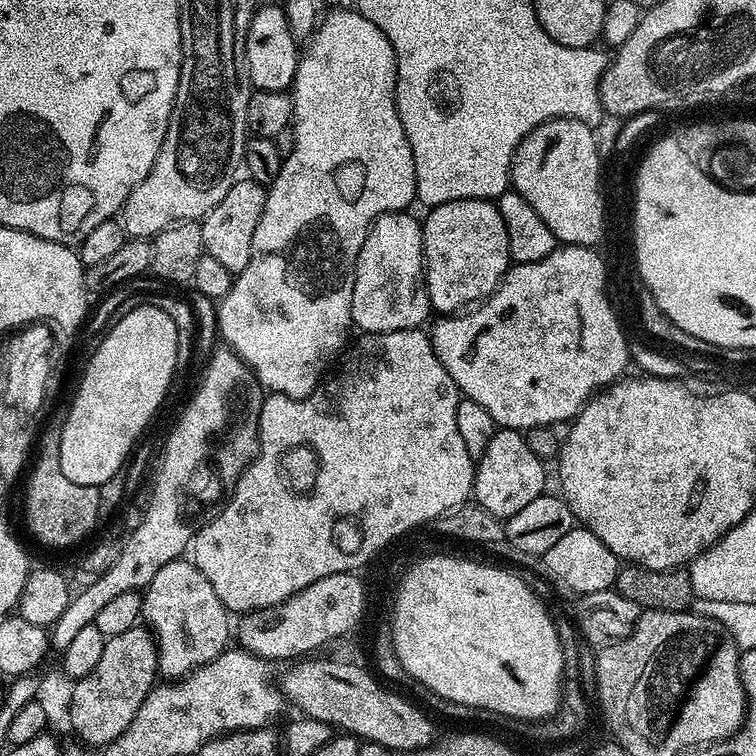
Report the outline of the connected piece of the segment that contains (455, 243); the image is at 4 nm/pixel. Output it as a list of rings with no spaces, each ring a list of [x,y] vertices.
[[[455,200],[429,207],[427,212],[428,217],[422,220],[422,284],[428,293],[431,311],[456,314],[487,300],[510,267],[506,222],[502,222],[499,207],[491,200]]]

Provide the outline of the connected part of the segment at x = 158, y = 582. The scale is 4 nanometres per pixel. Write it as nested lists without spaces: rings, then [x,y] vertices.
[[[191,559],[166,562],[142,592],[142,620],[156,642],[158,672],[164,678],[183,678],[217,660],[230,644],[230,613],[206,582],[206,574]]]

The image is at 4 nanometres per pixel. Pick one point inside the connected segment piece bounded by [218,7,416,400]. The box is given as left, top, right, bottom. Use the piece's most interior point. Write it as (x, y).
(287, 315)

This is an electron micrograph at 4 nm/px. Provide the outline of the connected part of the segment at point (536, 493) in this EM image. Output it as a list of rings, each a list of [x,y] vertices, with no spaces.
[[[500,428],[490,438],[490,446],[475,461],[474,500],[497,518],[507,518],[518,514],[522,506],[534,502],[545,491],[545,461],[538,459],[526,446],[524,432],[514,428]]]

